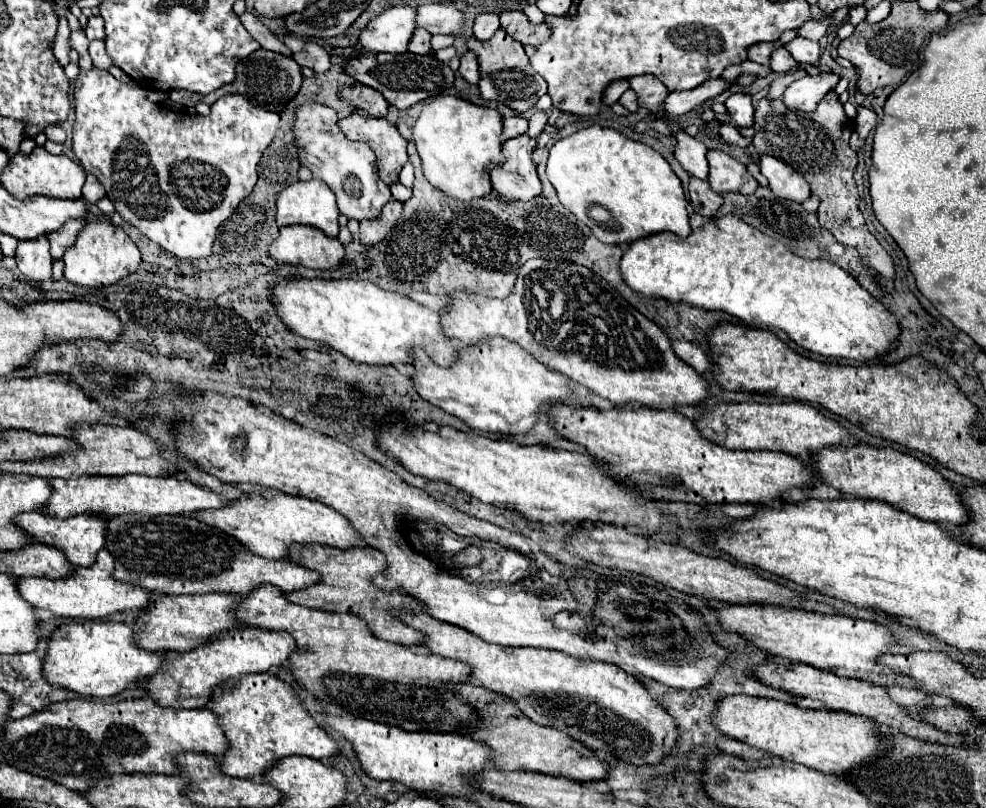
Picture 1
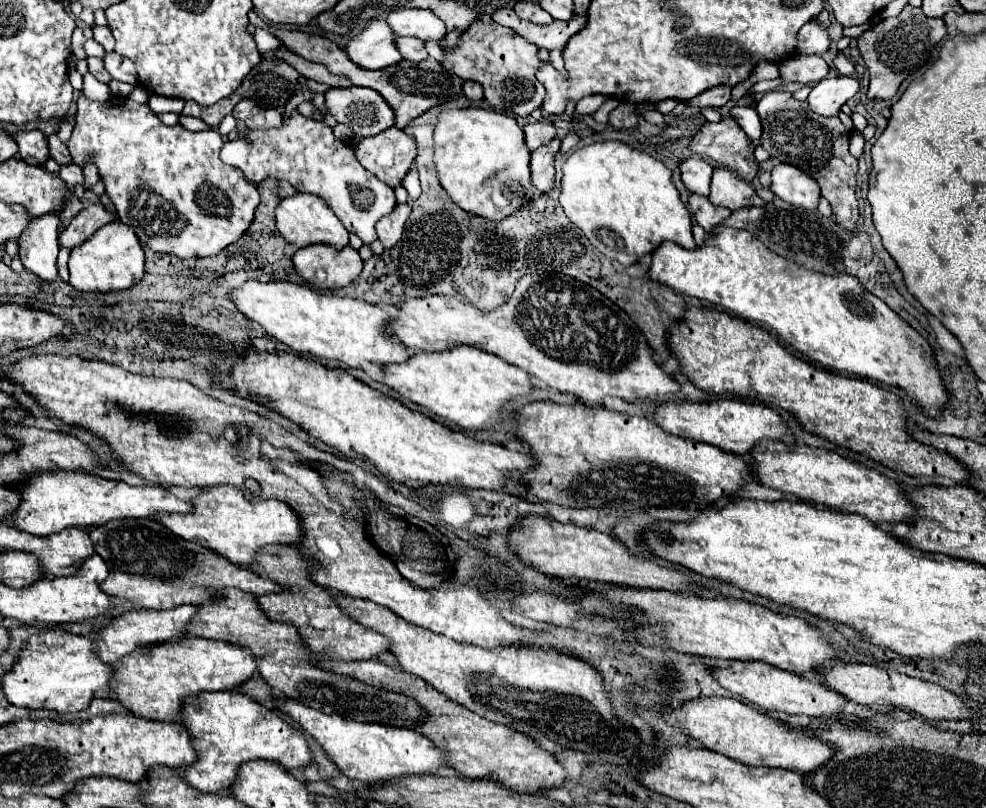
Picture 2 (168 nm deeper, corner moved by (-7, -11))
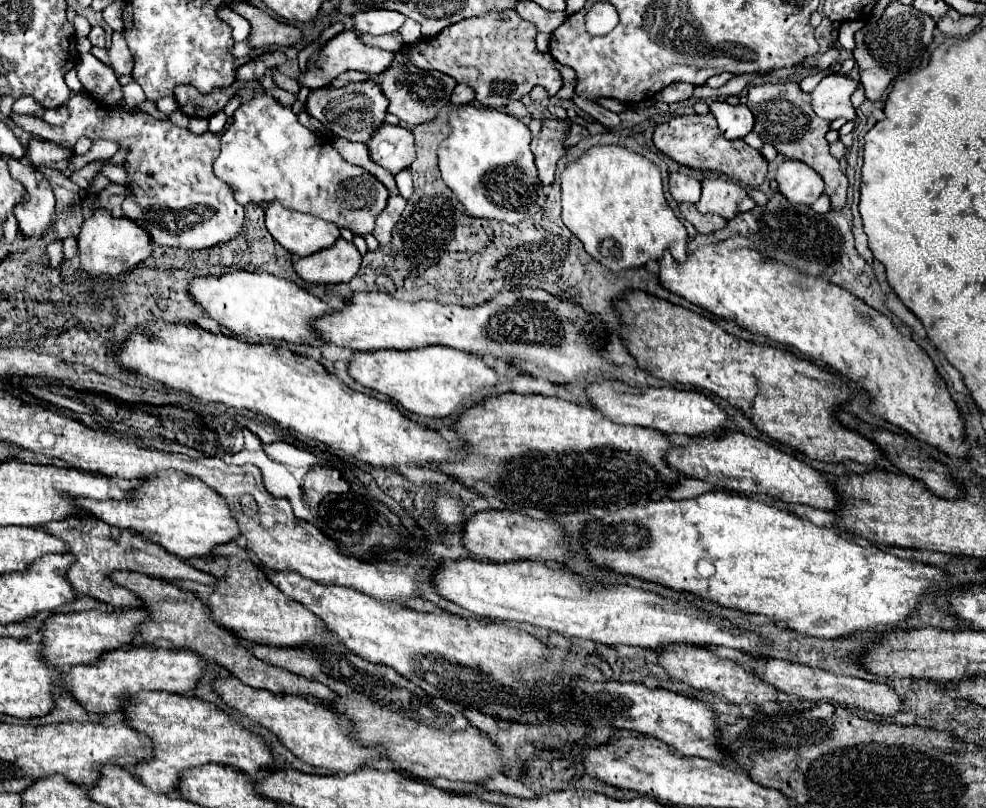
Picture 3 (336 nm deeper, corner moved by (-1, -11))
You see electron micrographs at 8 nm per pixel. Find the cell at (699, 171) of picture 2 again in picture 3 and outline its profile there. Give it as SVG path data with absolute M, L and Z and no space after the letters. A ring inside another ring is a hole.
M671 172L669 174L669 192L671 196L681 202L697 202L701 196L701 182L689 174L683 172Z

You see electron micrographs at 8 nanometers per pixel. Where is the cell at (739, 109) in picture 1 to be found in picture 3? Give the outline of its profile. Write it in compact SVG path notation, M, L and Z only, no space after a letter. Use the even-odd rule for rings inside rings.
M713 102L711 114L717 118L719 128L725 138L735 140L735 138L745 138L753 130L753 114L745 104L731 106L727 102Z

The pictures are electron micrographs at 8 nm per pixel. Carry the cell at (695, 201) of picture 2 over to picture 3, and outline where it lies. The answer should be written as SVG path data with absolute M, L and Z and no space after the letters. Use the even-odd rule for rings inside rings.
M683 202L683 204L679 204L679 208L681 208L681 214L685 216L685 220L689 220L695 226L695 230L701 234L715 232L721 226L725 226L725 222L727 222L725 218L721 218L717 214L701 214L695 208L695 204L691 204L691 202Z

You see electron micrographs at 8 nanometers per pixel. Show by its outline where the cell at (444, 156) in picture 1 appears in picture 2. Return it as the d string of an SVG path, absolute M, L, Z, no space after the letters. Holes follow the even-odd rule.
M485 108L443 110L439 114L435 126L435 166L439 180L451 200L473 216L503 220L531 202L535 188L531 186L529 154L523 130L507 114Z

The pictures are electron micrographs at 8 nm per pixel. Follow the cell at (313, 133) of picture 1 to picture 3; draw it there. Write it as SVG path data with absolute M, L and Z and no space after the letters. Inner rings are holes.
M255 96L251 102L245 102L235 114L231 126L221 136L221 154L213 162L215 176L233 186L237 202L243 206L249 202L273 202L279 200L283 206L293 208L297 212L307 212L319 216L327 222L337 224L339 228L347 228L357 236L365 236L373 232L375 218L385 210L387 204L387 188L371 176L367 170L345 162L339 152L321 136L311 132L309 128L297 122L297 116L291 108L281 106L271 96Z

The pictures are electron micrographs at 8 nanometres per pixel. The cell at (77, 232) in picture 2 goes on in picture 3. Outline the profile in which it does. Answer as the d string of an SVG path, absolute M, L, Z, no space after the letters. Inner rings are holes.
M109 184L103 192L97 194L95 198L95 206L93 210L109 210L115 218L123 218L123 210L121 210L121 202L127 194L127 188L123 184Z

